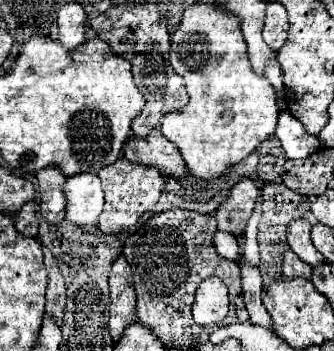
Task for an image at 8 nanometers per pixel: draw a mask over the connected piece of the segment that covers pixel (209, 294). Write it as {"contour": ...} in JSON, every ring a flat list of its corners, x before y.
{"contour":[[212,276,200,282,194,304,192,304,192,316,198,324,216,324,222,322,228,314,228,288,226,284]]}

